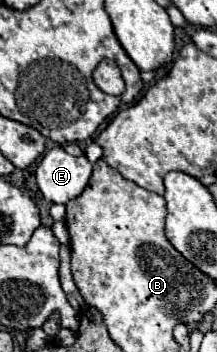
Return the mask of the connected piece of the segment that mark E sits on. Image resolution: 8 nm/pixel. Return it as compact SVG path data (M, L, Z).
M53 147L37 165L37 185L51 203L67 203L83 193L91 177L91 163L85 155L73 157L63 147Z

